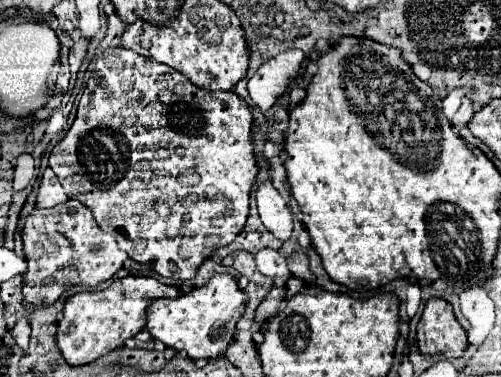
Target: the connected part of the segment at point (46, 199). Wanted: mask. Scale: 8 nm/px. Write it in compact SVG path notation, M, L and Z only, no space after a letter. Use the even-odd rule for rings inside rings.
M47 168L41 178L41 186L39 186L39 194L37 194L37 208L53 208L57 204L65 204L67 200L69 198L63 192L55 172L51 168Z

